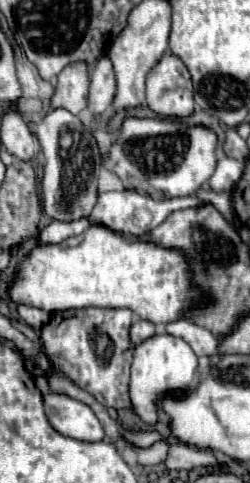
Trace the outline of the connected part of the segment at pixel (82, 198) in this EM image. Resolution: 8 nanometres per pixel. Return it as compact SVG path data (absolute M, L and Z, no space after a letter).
M52 110L50 114L40 120L40 124L32 124L40 146L44 154L44 178L42 178L42 210L48 214L52 220L60 222L76 222L82 218L88 218L92 208L96 206L98 198L98 172L100 172L100 152L96 146L96 140L92 134L84 128L84 124L78 120L78 116L70 114L68 110Z

